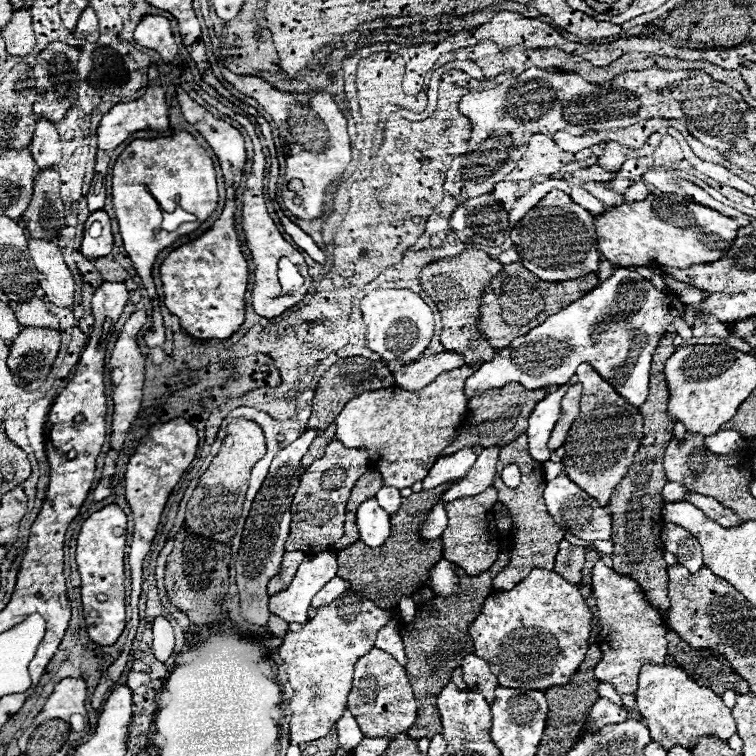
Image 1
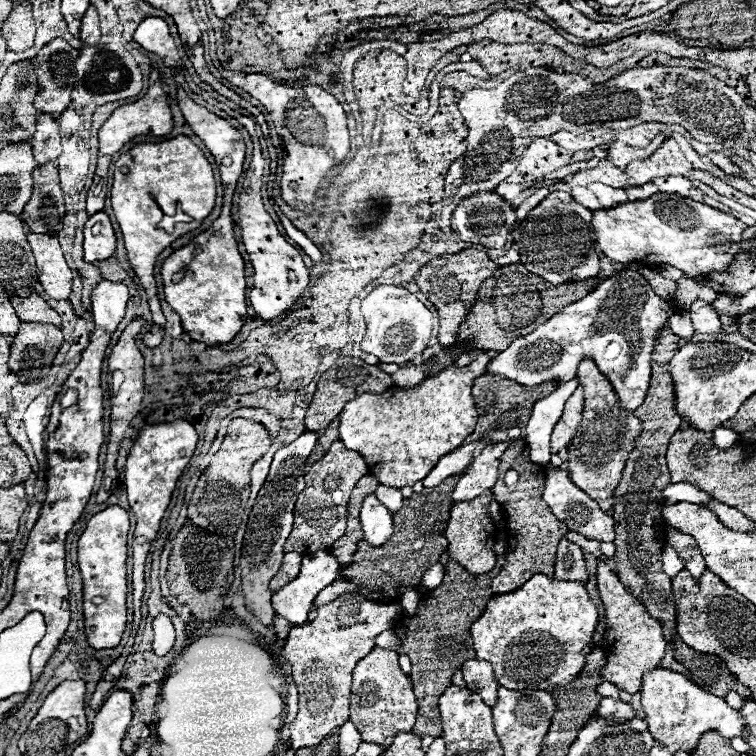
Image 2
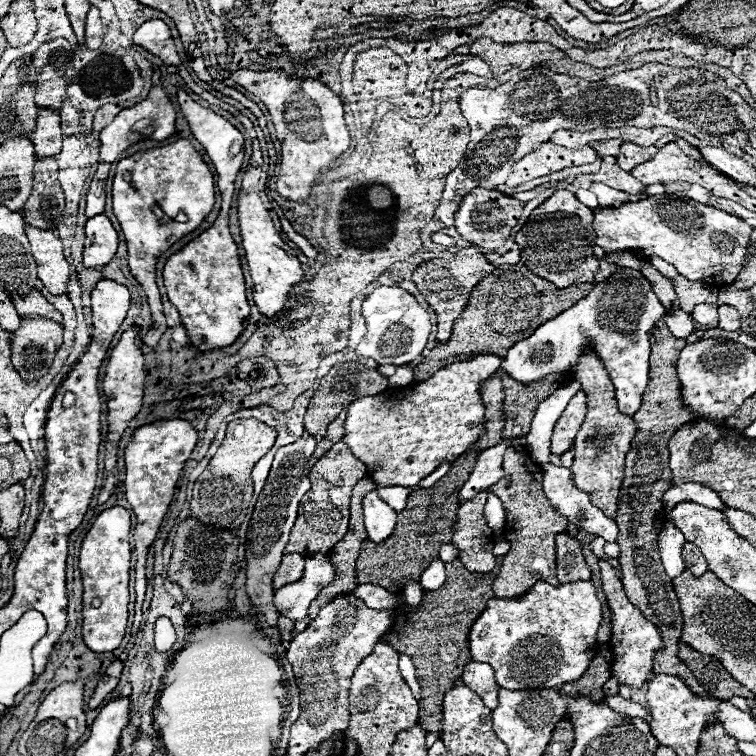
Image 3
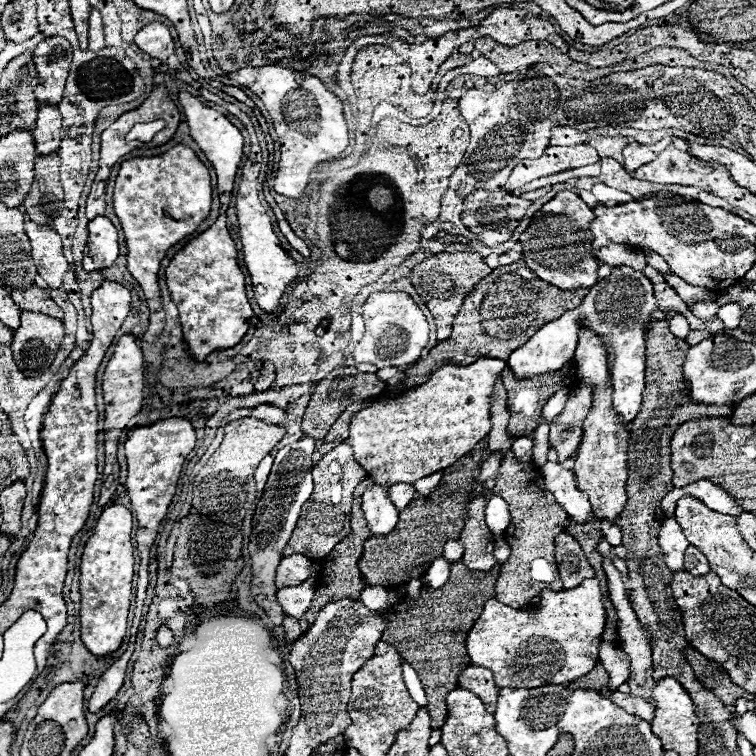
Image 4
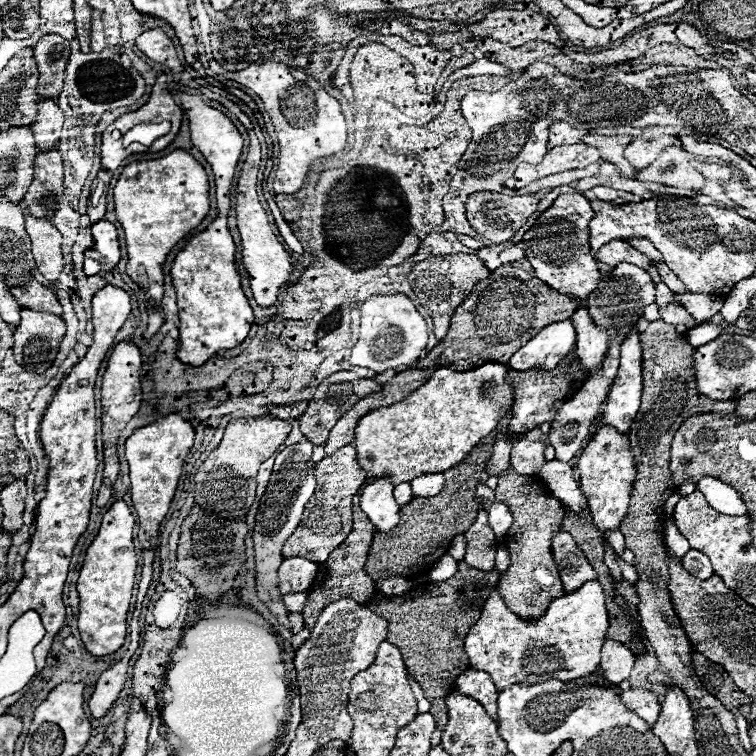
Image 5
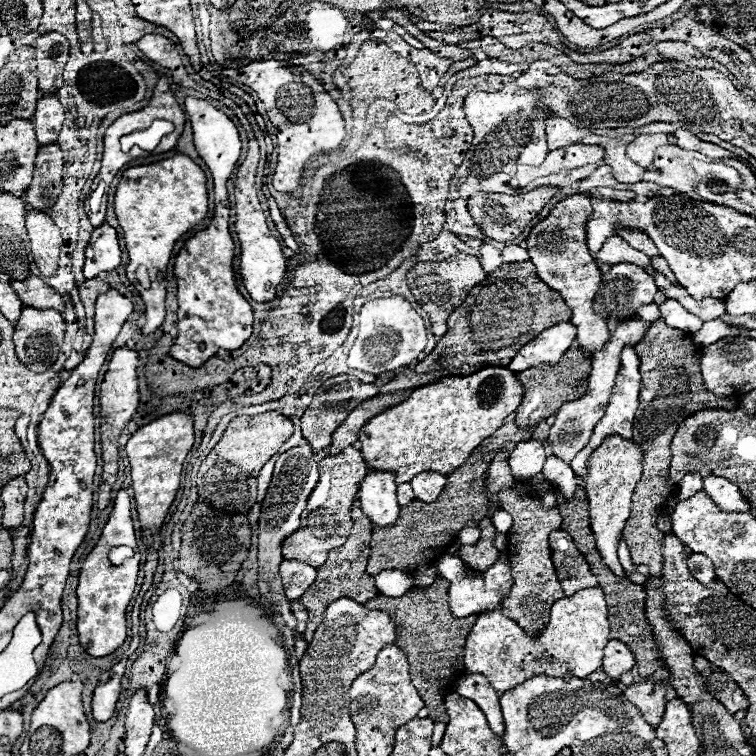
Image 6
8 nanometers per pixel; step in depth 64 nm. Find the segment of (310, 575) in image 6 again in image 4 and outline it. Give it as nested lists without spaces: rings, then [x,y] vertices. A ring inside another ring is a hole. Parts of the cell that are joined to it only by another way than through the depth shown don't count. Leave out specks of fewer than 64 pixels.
[[[302,554],[284,556],[276,572],[276,588],[298,586],[310,576],[310,560]]]

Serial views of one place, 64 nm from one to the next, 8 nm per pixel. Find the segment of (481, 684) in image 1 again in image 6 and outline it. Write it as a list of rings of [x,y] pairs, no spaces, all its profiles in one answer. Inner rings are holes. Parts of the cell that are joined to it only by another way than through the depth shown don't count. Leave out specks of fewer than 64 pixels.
[[[464,674],[458,680],[458,688],[456,692],[464,698],[474,700],[482,712],[488,718],[490,728],[494,730],[494,734],[502,740],[504,736],[504,720],[502,720],[502,712],[500,712],[500,692],[492,688],[492,684],[486,680],[486,676],[482,674]]]

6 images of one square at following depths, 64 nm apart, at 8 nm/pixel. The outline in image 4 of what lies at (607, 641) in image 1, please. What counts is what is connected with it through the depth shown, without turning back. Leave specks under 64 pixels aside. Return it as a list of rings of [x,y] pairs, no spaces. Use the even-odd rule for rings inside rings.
[[[610,558],[602,560],[602,568],[606,572],[608,592],[610,600],[618,612],[618,648],[626,652],[630,658],[630,676],[628,680],[634,680],[638,686],[646,682],[646,674],[652,666],[652,640],[650,630],[640,624],[638,616],[634,614],[628,596],[624,592],[624,582],[620,572],[614,568]]]

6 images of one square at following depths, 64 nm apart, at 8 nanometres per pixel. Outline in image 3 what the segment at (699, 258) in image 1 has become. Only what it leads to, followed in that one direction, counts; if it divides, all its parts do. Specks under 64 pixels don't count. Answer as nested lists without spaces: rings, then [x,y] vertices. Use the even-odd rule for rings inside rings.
[[[656,194],[646,200],[638,202],[626,202],[620,208],[594,208],[594,222],[596,230],[596,244],[604,248],[606,252],[634,252],[642,258],[662,258],[668,264],[672,264],[684,278],[688,280],[702,280],[708,284],[730,284],[744,262],[748,236],[752,232],[752,226],[748,226],[738,216],[732,216],[728,212],[722,212],[714,206],[706,206],[700,202],[694,202],[692,198],[678,198],[674,194]]]

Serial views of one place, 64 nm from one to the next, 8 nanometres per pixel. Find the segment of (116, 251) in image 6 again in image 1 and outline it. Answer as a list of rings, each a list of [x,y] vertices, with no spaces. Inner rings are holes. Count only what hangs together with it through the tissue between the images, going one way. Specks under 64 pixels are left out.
[[[104,210],[92,212],[86,220],[86,230],[84,230],[84,240],[82,240],[82,254],[90,256],[90,258],[100,258],[100,256],[106,256],[110,252],[112,252],[110,218]]]

